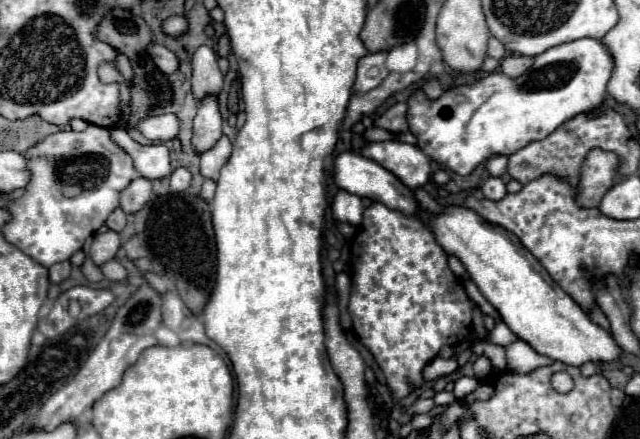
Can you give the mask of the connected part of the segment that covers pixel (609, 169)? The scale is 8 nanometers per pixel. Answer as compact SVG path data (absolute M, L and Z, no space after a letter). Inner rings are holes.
M593 150L581 168L581 184L577 200L585 208L593 208L601 202L603 194L615 184L617 156L605 150Z

